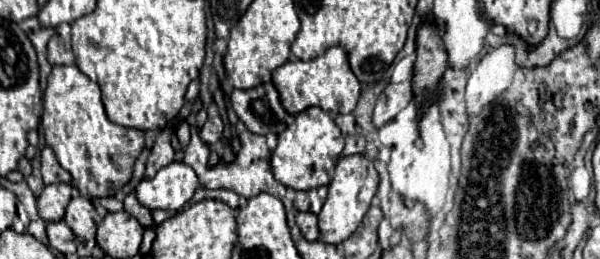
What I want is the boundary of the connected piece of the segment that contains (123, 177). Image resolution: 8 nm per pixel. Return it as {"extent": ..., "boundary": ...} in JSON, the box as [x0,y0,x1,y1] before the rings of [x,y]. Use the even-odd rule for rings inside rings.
{"extent":[41,65,145,197],"boundary":[[[55,65],[53,67],[53,71],[49,75],[47,89],[45,89],[45,109],[43,109],[41,125],[43,125],[45,141],[55,151],[59,165],[73,175],[73,181],[79,189],[79,193],[85,197],[113,197],[113,195],[117,195],[121,191],[121,187],[125,183],[129,183],[129,179],[133,175],[133,163],[145,147],[143,131],[121,127],[107,119],[103,103],[101,103],[99,85],[93,83],[85,73],[81,73],[77,65]]]}

